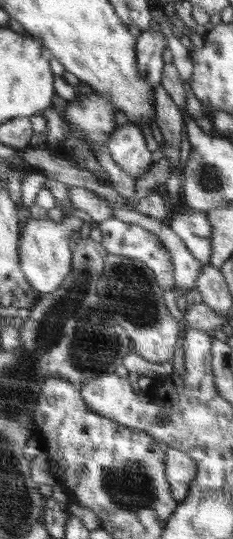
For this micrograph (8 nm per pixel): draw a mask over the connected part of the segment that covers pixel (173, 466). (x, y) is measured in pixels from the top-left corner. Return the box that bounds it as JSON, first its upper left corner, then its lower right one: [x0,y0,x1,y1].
[165,447,198,501]

